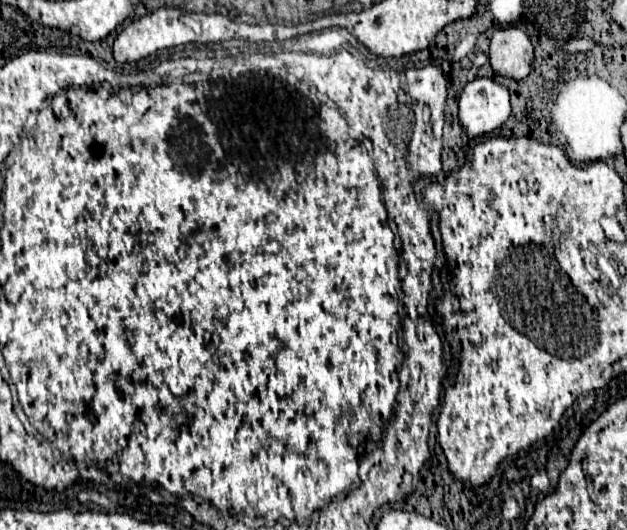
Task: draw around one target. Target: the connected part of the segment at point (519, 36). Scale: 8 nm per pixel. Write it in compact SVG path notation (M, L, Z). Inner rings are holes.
M519 28L497 30L491 38L489 62L495 74L523 80L531 72L533 62L533 46L527 34Z

